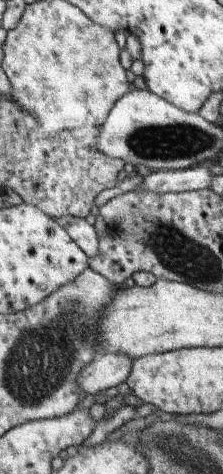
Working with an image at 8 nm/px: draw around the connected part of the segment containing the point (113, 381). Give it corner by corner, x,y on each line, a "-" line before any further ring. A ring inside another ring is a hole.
123,354
97,356
80,371
76,382
85,395
96,395
117,385
129,377
133,359

